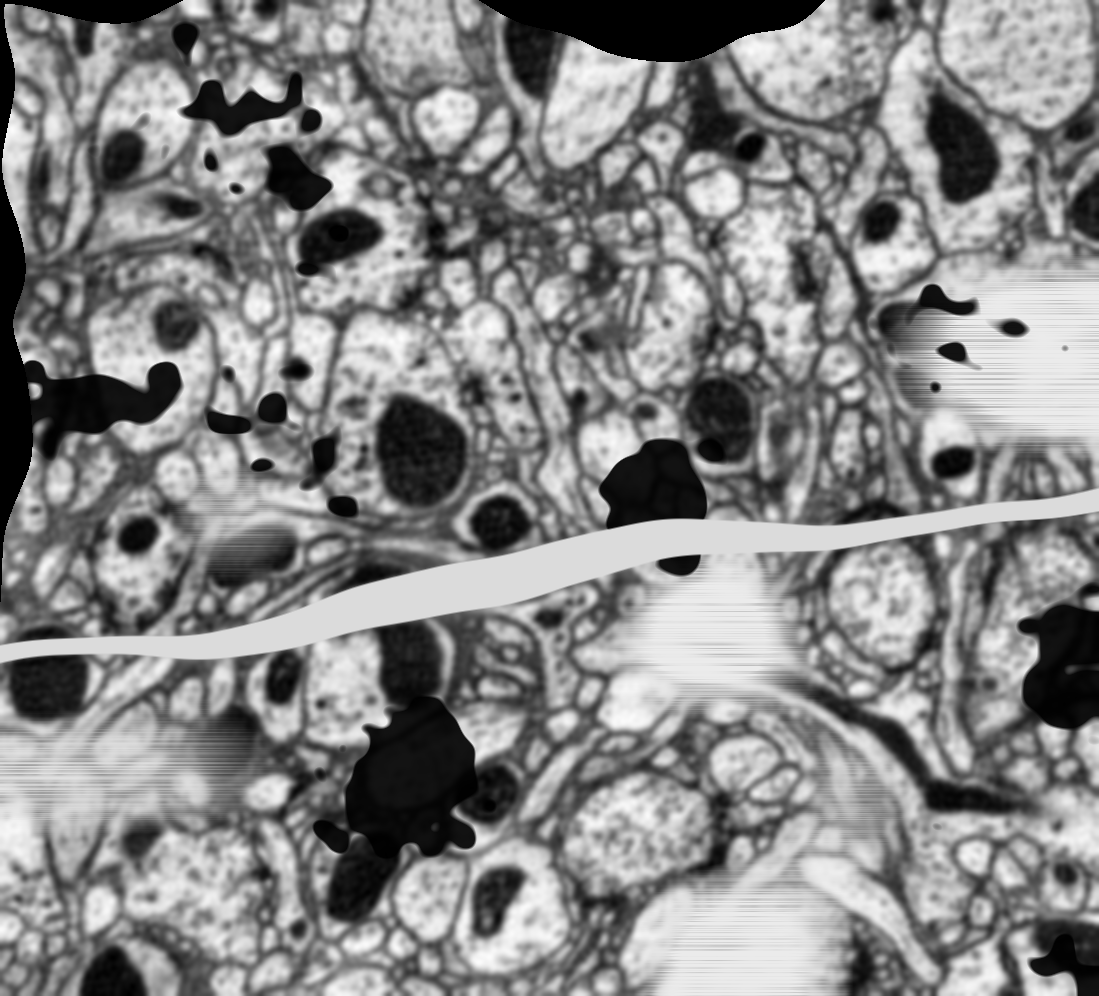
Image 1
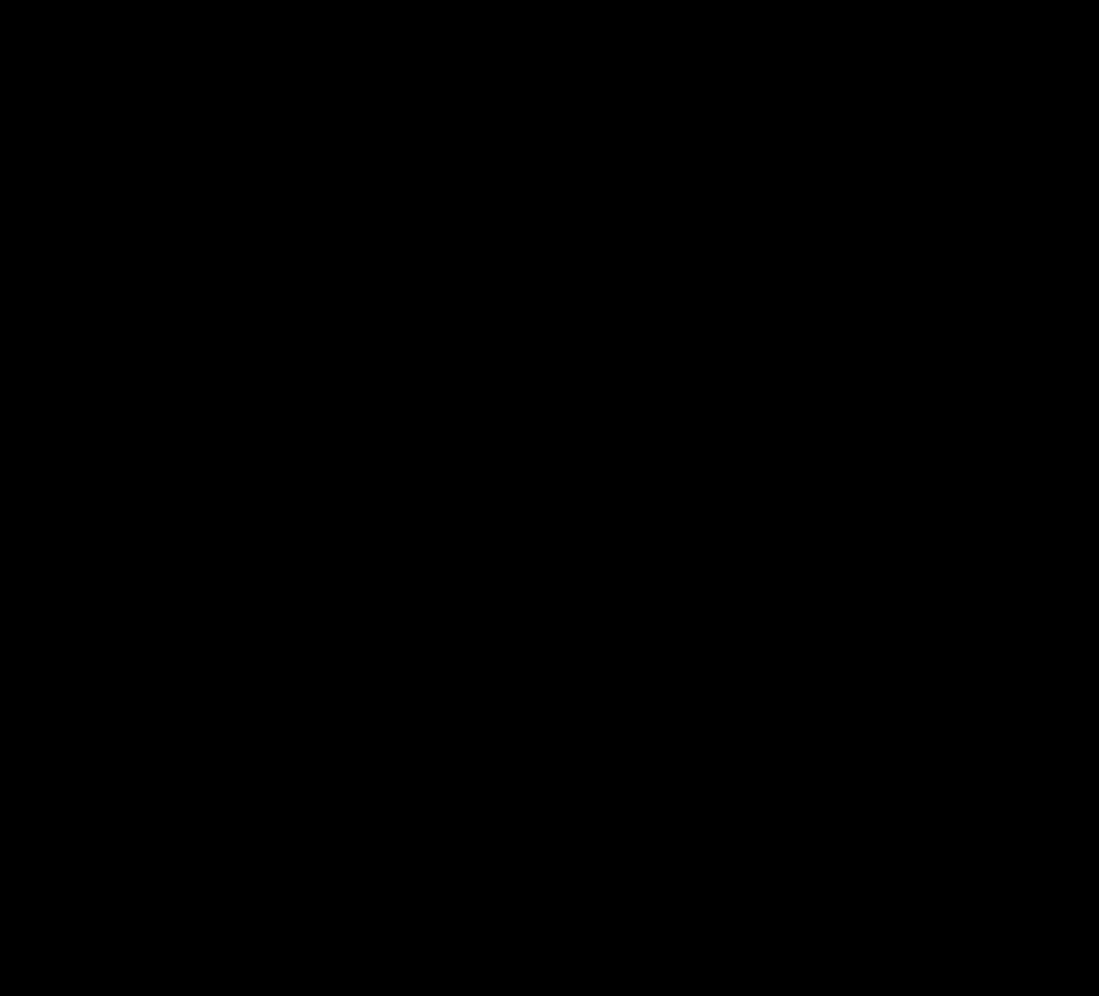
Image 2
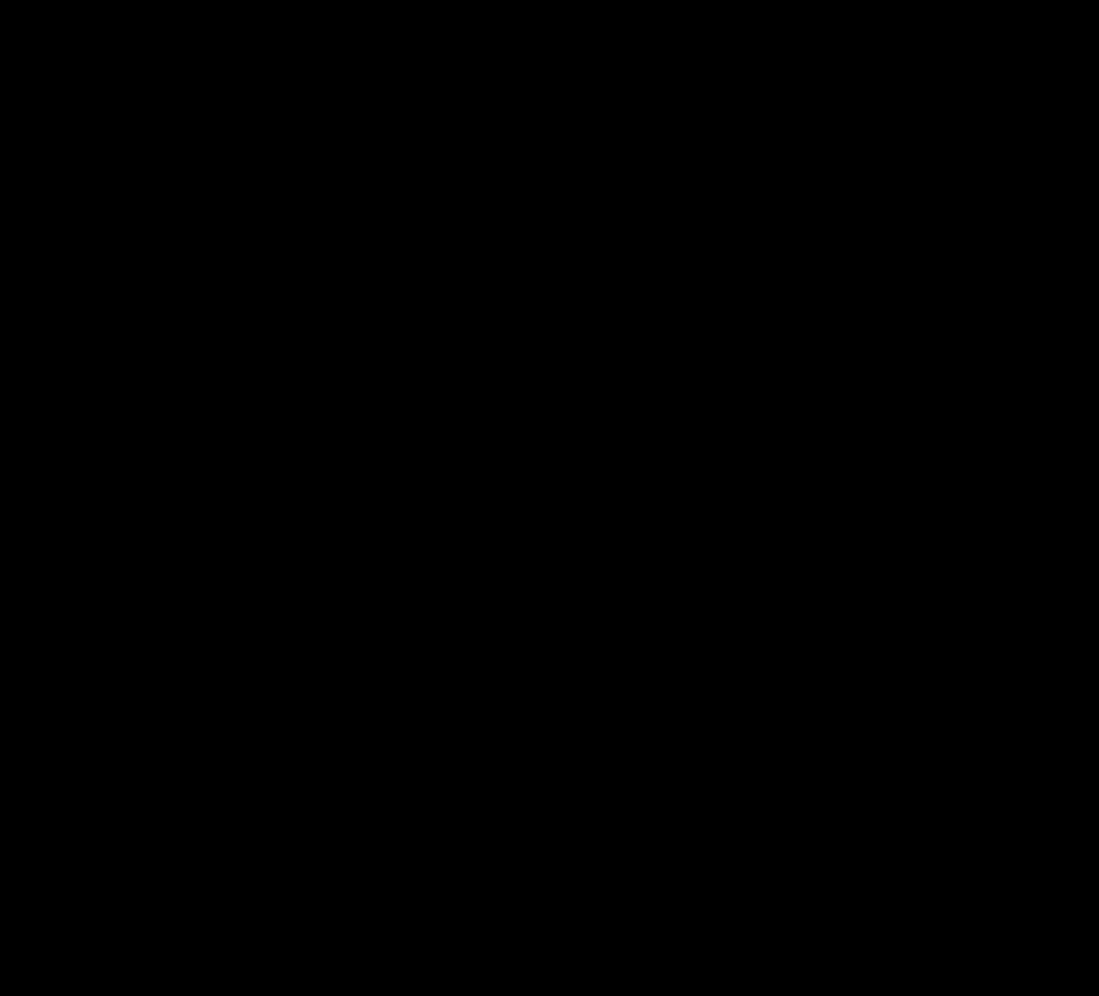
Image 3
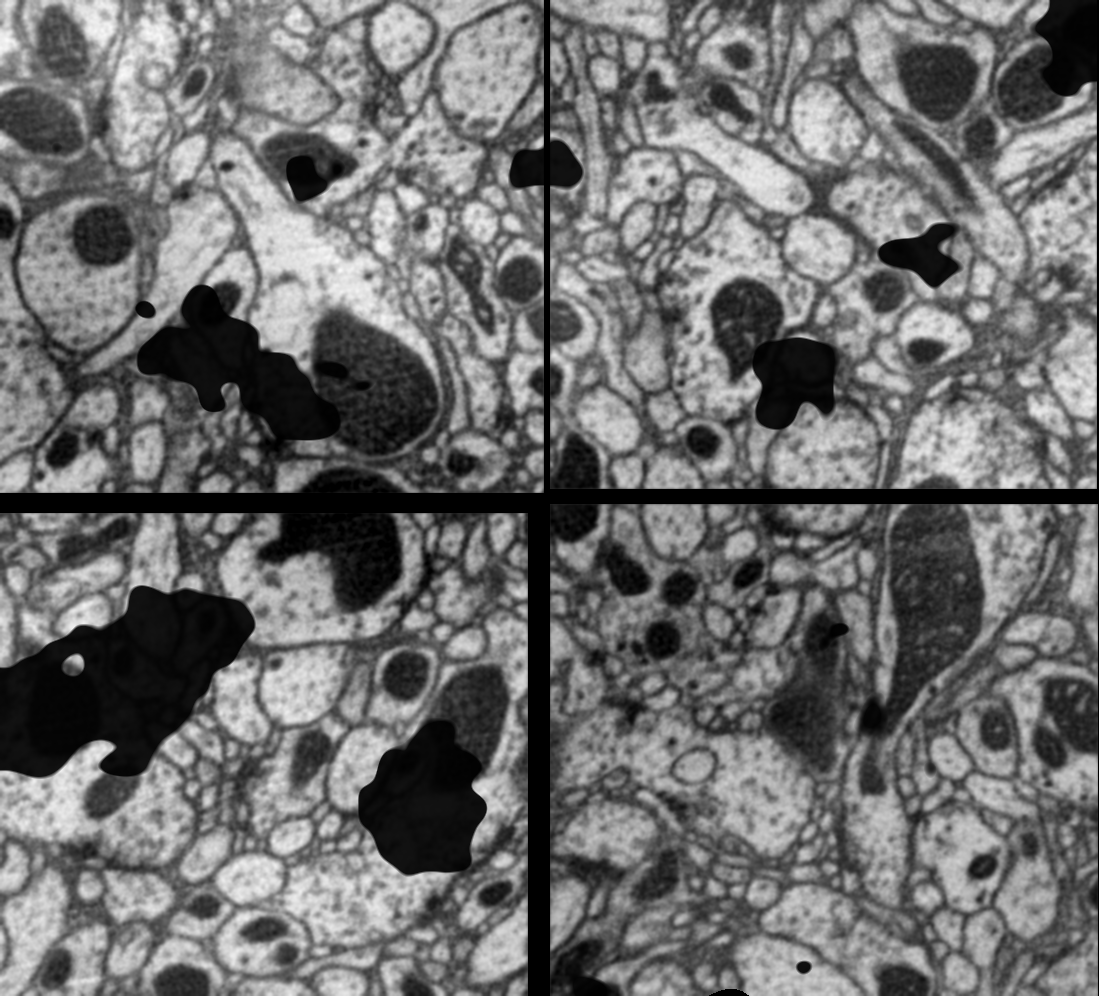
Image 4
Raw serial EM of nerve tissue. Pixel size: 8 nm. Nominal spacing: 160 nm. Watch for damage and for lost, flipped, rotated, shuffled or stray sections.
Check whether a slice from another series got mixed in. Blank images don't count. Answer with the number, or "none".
none

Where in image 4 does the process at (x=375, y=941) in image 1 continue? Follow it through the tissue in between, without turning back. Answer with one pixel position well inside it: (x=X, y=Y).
(x=289, y=838)

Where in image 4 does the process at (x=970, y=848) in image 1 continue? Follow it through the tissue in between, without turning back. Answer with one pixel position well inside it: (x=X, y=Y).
(x=947, y=755)

